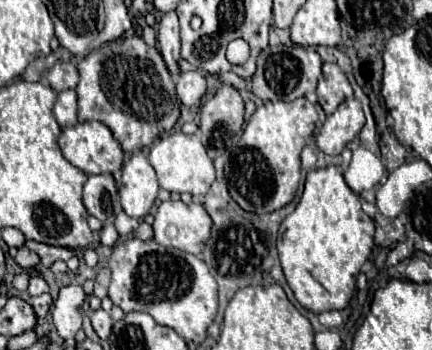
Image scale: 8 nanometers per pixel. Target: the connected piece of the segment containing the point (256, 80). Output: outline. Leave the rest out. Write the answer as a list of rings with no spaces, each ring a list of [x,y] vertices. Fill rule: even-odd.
[[[274,46],[266,48],[258,56],[258,70],[252,78],[240,78],[234,72],[226,72],[216,76],[222,82],[234,84],[238,90],[250,90],[262,100],[296,100],[308,92],[316,90],[318,76],[322,74],[322,60],[316,54],[314,48],[304,48],[304,46]]]

